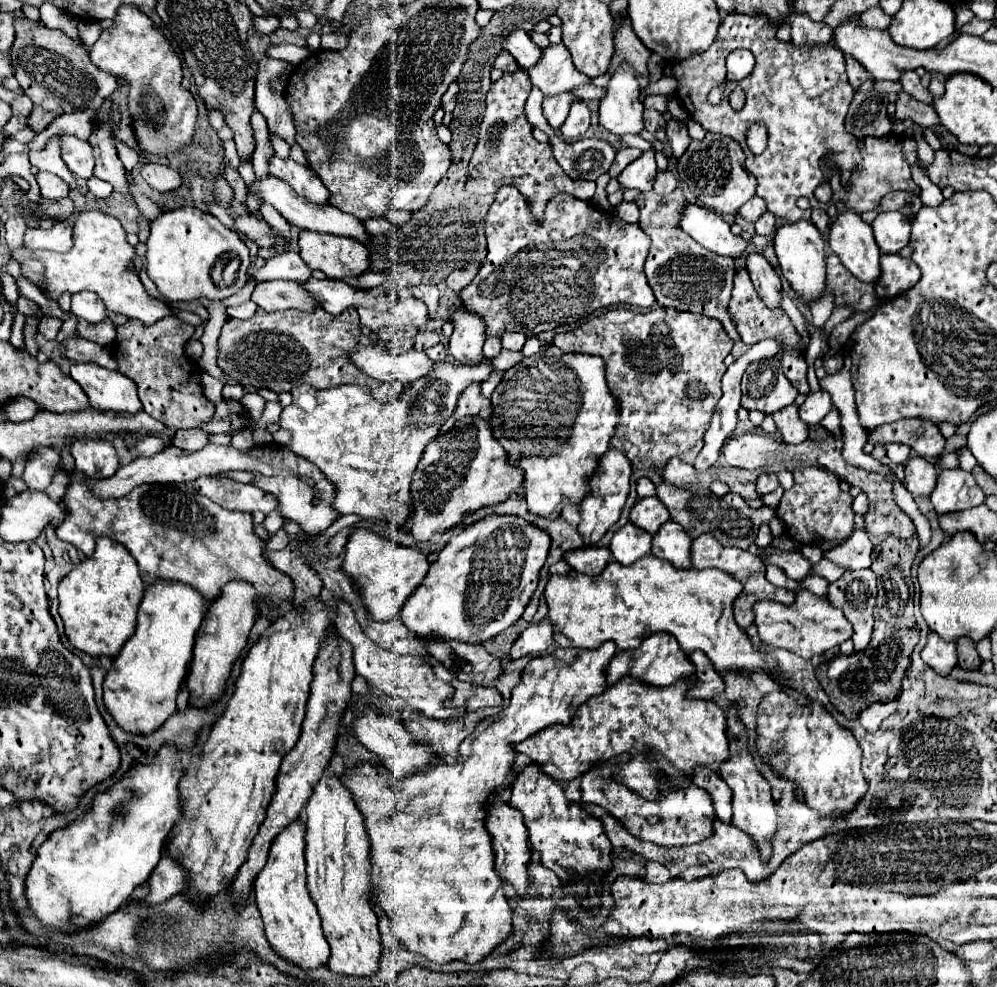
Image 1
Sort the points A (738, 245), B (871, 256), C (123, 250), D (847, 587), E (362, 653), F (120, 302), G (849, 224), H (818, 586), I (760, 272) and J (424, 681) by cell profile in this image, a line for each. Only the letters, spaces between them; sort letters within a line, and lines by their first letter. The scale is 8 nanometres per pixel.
A
B G
C F
D
E J
H
I

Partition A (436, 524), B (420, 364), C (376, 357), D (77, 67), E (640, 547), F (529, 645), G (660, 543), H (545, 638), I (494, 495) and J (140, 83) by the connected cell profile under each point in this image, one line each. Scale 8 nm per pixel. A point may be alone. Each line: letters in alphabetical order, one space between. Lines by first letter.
A I
B C
D
E
F H
G
J

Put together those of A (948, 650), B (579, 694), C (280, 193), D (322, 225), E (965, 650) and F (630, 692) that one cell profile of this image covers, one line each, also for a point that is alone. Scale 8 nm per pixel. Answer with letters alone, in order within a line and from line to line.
A
B
C D
E
F

